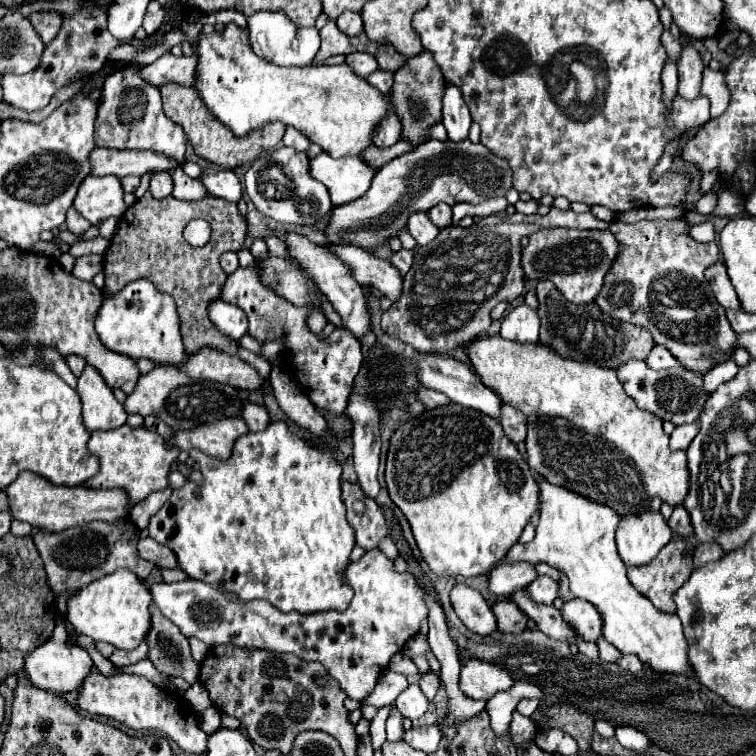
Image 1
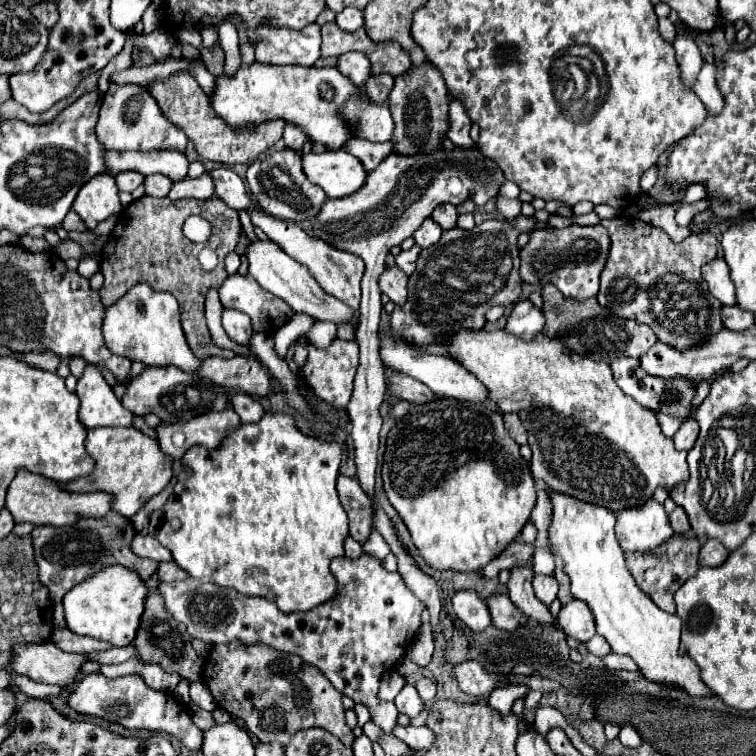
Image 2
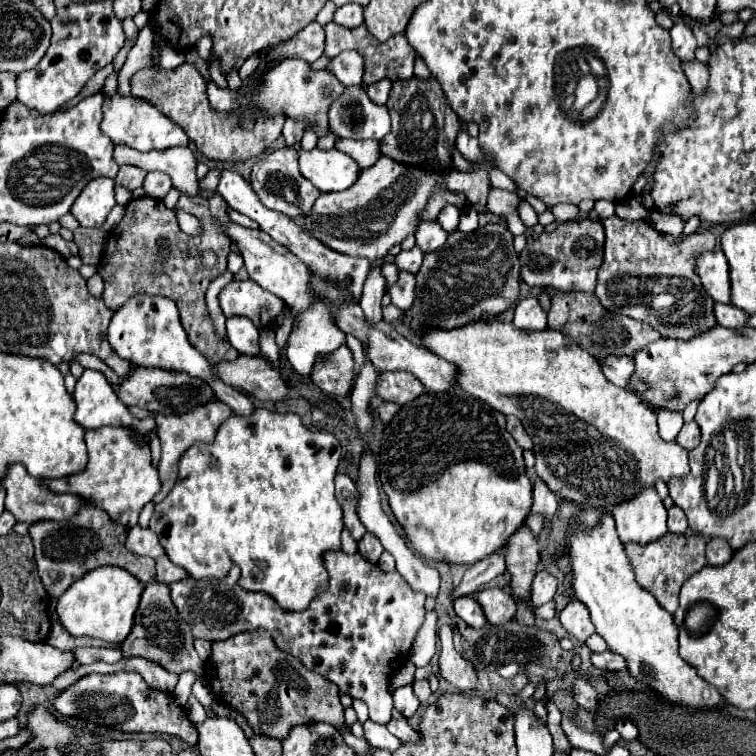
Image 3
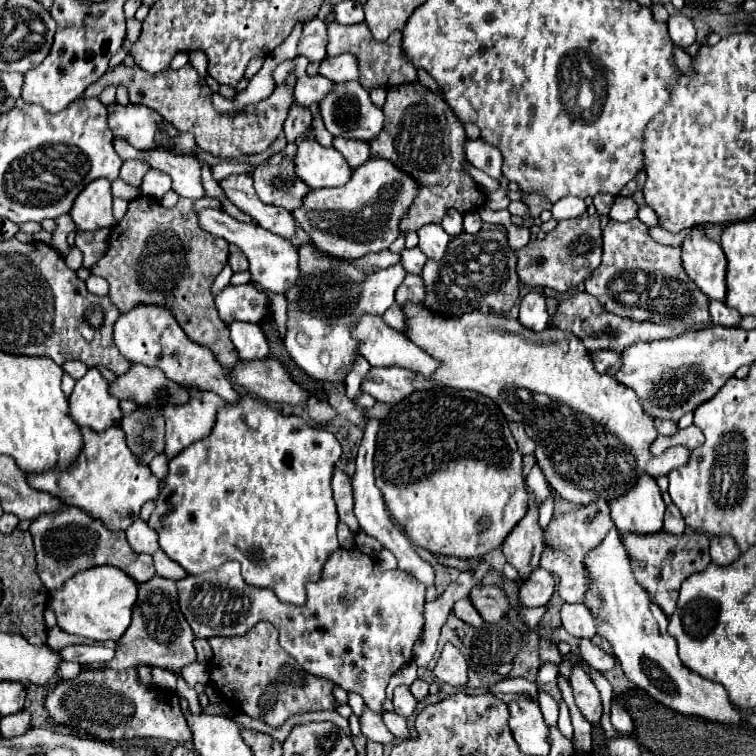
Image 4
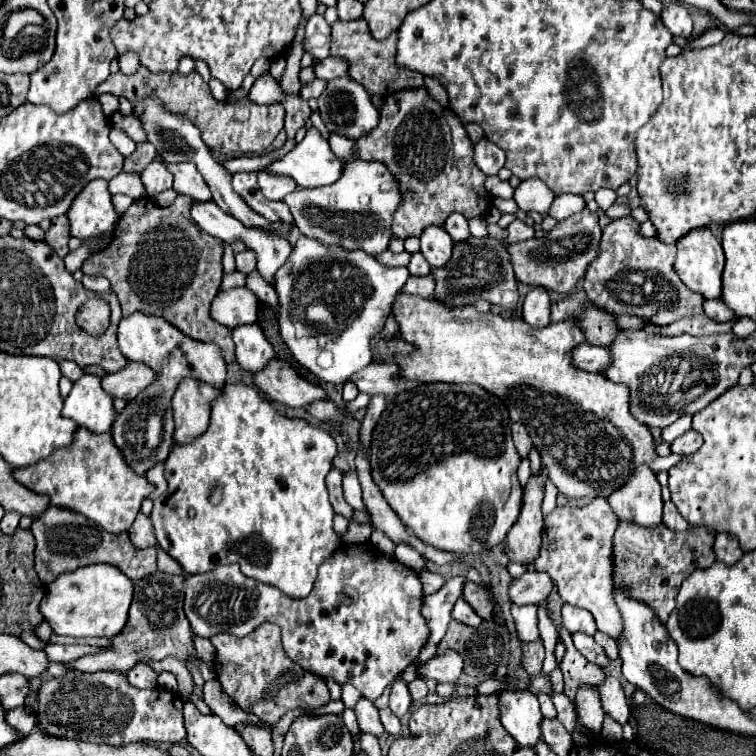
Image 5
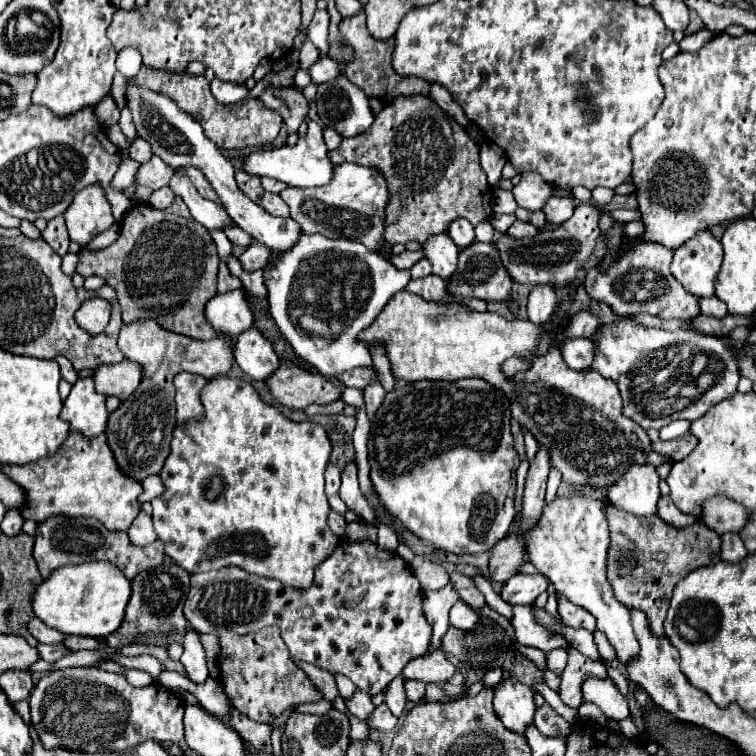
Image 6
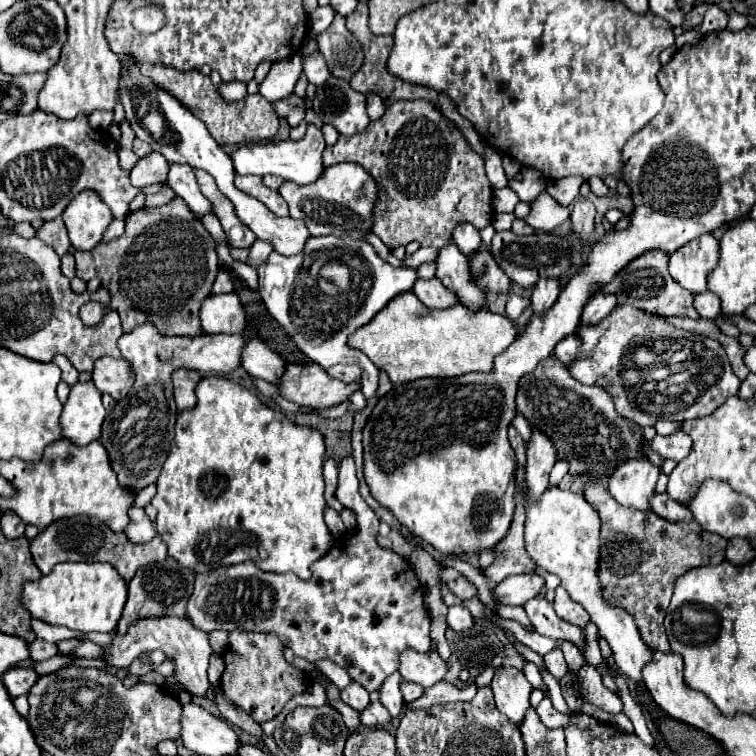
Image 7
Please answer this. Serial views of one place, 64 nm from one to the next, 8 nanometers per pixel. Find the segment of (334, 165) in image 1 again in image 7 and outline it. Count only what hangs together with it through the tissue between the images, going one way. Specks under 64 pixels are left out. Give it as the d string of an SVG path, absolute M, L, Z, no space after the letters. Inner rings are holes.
M308 126L308 132L304 140L294 142L294 140L284 140L284 142L260 142L260 144L244 144L236 152L230 154L232 164L236 174L256 174L256 176L266 176L266 174L276 174L282 176L284 180L292 180L296 184L310 184L322 174L322 152L326 148L324 136L320 128Z

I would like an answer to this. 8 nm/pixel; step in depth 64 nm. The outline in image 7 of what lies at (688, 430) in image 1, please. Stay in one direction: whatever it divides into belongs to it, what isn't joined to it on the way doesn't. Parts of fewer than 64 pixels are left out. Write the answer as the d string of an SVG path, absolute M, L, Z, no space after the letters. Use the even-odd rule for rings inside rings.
M674 432L670 436L654 436L654 440L650 442L650 446L662 454L664 458L670 458L670 460L684 460L688 454L690 454L690 448L692 448L692 438L686 436L684 432Z

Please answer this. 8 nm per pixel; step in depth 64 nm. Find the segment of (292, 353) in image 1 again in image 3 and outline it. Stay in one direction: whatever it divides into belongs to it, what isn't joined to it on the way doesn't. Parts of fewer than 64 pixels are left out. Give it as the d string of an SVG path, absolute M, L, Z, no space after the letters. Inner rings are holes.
M232 280L222 288L218 300L220 300L220 310L224 312L226 318L246 316L258 328L274 324L276 316L284 306L284 302L278 296L262 290L252 280L244 280L244 282ZM342 346L334 354L330 354L328 358L316 362L316 368L310 374L310 378L314 380L314 384L320 390L330 394L332 398L346 396L346 394L350 394L352 368L354 368L352 352L348 346Z

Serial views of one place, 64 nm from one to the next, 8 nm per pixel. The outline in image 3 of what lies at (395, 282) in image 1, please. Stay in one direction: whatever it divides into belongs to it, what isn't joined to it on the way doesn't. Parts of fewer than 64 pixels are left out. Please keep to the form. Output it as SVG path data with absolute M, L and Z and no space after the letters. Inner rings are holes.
M400 272L398 282L390 288L392 304L400 310L408 310L416 298L416 276L410 272Z

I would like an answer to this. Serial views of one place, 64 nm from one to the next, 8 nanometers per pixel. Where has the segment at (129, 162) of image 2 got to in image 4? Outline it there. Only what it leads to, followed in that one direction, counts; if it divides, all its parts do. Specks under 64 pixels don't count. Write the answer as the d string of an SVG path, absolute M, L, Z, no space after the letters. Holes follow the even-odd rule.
M116 138L116 152L122 160L130 160L130 158L138 158L138 160L146 160L152 168L158 168L166 174L172 176L172 190L178 196L184 198L204 198L204 186L202 186L202 164L194 158L194 156L184 156L184 154L172 154L166 150L136 150L132 148L132 144L128 144L126 140Z

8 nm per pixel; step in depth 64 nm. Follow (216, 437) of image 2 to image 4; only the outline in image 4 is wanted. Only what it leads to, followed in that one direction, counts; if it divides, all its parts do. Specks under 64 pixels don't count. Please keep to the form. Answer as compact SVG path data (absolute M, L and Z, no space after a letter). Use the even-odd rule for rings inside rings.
M190 388L192 400L182 406L166 408L166 456L172 458L196 440L210 434L216 412L224 404L220 396L208 390Z

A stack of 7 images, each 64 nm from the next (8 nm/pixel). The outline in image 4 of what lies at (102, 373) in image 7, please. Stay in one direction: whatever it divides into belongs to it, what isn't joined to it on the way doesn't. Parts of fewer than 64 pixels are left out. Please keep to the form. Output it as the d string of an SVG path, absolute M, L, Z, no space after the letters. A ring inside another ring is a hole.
M132 364L122 376L110 382L110 394L136 404L184 404L190 400L188 388L170 382L164 372L144 364Z

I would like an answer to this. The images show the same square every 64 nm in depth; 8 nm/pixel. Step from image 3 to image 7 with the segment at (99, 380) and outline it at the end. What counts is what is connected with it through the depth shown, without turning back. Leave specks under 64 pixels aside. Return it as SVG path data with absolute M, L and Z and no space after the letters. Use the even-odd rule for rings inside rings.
M76 382L60 416L62 438L76 446L86 446L92 440L98 440L104 416L106 410L98 388L92 382Z

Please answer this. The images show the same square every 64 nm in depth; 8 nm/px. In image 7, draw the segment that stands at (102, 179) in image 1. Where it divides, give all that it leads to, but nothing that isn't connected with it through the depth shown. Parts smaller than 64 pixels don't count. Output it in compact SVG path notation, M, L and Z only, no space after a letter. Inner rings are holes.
M92 190L80 192L62 214L70 242L76 250L92 250L112 222L110 208Z

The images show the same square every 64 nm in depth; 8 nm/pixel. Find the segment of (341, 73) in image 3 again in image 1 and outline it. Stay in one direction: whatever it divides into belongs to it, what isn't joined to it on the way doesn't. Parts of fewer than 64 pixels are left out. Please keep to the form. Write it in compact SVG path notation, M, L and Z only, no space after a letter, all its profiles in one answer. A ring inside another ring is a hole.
M354 52L346 56L346 64L352 68L352 72L356 72L356 76L360 78L368 78L374 70L378 70L376 58L372 54L364 54L364 52Z

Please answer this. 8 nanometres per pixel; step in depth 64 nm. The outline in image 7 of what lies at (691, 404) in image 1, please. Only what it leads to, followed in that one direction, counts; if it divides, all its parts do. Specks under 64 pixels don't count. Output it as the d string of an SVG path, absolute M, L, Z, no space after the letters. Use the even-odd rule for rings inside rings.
M572 334L572 336L564 336L564 338L554 346L552 352L554 352L554 356L556 356L560 362L568 364L570 360L576 358L578 350L580 350L580 340Z

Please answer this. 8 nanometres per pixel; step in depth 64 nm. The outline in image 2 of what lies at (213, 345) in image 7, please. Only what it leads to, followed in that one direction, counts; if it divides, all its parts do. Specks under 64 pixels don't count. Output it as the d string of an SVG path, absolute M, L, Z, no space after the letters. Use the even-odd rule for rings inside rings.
M136 284L114 306L106 308L102 334L108 350L116 356L138 360L142 364L176 366L180 370L196 372L202 362L188 348L186 336L180 326L180 312L176 314L176 308L178 302L172 294L154 292L152 288L148 288L148 284ZM228 390L228 400L232 400L232 408L234 412L240 416L242 422L252 424L258 422L264 414L264 408L260 406L260 402L256 402L252 396L244 394L244 392L236 392L236 390Z

